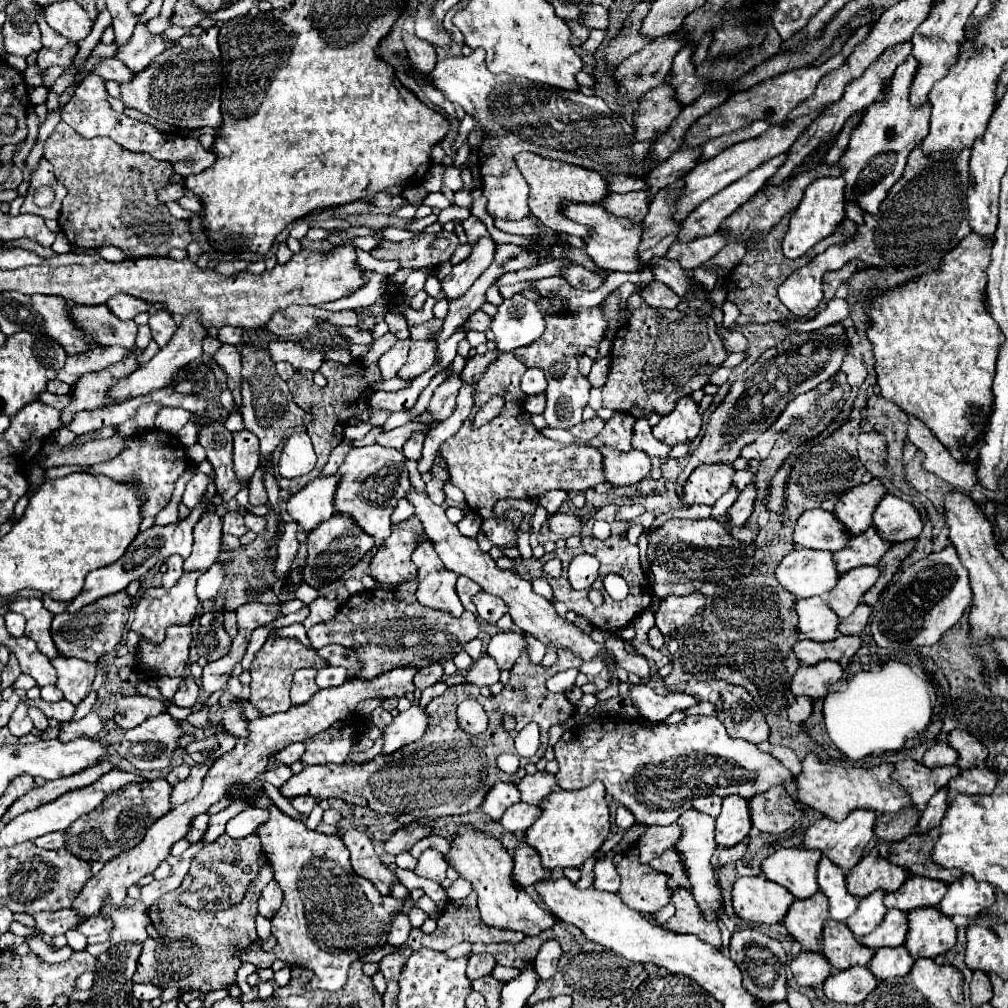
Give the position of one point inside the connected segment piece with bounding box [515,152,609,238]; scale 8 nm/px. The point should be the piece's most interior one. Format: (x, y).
(551, 181)

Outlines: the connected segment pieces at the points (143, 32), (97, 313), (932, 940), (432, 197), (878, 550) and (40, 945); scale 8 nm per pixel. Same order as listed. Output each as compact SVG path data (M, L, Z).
M137 24L131 40L123 48L117 48L115 58L127 68L131 68L131 72L139 72L147 68L149 62L163 50L165 40L161 36L151 36L145 24Z
M73 306L71 314L75 322L87 332L89 340L101 346L123 346L131 348L137 336L137 324L133 320L119 320L103 306Z
M915 908L915 912L907 912L907 926L903 946L913 958L935 958L955 946L957 928L937 908Z
M441 192L430 193L421 204L431 208L438 207L439 209L446 209L451 206L450 201Z
M867 528L865 532L861 532L859 536L851 536L847 546L839 552L835 552L835 566L839 568L839 574L857 568L857 566L865 566L865 564L879 564L881 556L891 548L889 542L881 540L879 534L875 532L875 528Z
M30 937L27 941L30 951L38 954L44 961L49 963L60 963L67 960L72 955L72 949L65 946L59 950L51 950L43 940Z

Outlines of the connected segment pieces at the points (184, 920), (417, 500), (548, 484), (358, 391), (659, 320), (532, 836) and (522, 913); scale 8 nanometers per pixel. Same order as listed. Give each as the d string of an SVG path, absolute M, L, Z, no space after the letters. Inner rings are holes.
M261 856L261 872L251 882L241 904L235 904L229 910L221 910L221 912L205 912L205 910L195 912L175 902L175 896L189 888L189 874L187 874L179 888L167 892L149 908L149 918L157 934L163 938L163 944L159 944L151 936L143 942L143 952L139 956L133 982L159 986L163 990L161 992L163 1002L179 1000L185 992L191 990L209 992L235 984L235 972L241 966L239 952L257 940L257 932L255 932L257 898L265 888L265 884L271 880L273 880L273 870L267 858Z
M415 486L409 488L407 496L405 496L413 508L415 508L415 516L421 520L423 530L427 532L427 536L433 540L435 550L439 554L439 558L443 560L447 570L453 570L455 574L463 574L469 576L471 580L475 580L485 592L503 598L503 602L509 606L509 614L513 618L513 622L527 634L533 634L535 638L539 638L541 642L545 642L547 646L555 646L555 648L569 648L573 650L579 658L583 658L585 662L599 656L603 646L593 642L591 636L587 636L585 632L581 632L575 624L567 624L565 618L559 618L553 604L549 600L545 600L543 596L537 596L531 590L531 582L519 578L517 574L509 572L509 570L501 570L497 568L497 564L493 562L493 558L487 552L481 552L477 542L463 536L457 530L457 524L449 522L449 518L445 516L445 508L437 506L429 500L429 496L425 492L419 492Z
M501 354L491 362L485 376L475 386L475 410L491 398L491 392L503 392L503 410L481 428L473 428L471 422L465 420L463 430L441 444L441 454L449 464L449 480L465 494L469 508L481 518L491 518L493 506L503 498L533 500L547 490L585 492L605 482L603 458L597 448L553 442L537 432L533 424L519 422L517 416L527 398L519 388L525 370L527 366L513 354ZM479 388L487 388L487 392L479 392Z
M325 360L323 366L321 366L321 374L327 378L327 386L325 388L319 388L315 382L313 382L313 372L309 370L295 370L295 374L287 380L287 386L293 394L293 400L299 408L303 408L305 412L311 412L315 416L315 420L307 426L307 434L311 436L313 440L313 446L315 446L315 454L317 454L317 466L301 476L301 478L293 478L293 480L285 480L285 478L279 478L279 484L281 488L289 490L291 494L295 494L297 490L301 490L311 478L319 476L323 466L327 464L329 460L329 454L331 450L341 442L339 440L339 424L347 424L351 418L355 418L357 414L361 414L367 406L367 398L373 394L369 390L369 384L371 382L377 382L381 380L381 374L379 374L379 368L377 364L371 364L369 368L365 368L361 362L353 362L351 366L341 366L339 362L329 362Z
M639 294L629 296L627 310L631 316L627 324L617 330L611 346L611 372L607 384L603 386L603 406L615 412L627 412L635 418L649 418L653 412L665 416L673 412L679 398L703 388L711 374L727 358L727 352L723 352L723 338L719 336L715 320L711 320L711 316L703 314L701 310L681 312L669 308L653 308Z
M595 780L587 788L581 790L557 790L543 798L539 804L541 816L525 830L525 842L535 848L541 856L541 864L547 870L553 868L579 868L587 858L591 858L605 836L609 834L609 808L605 802L605 786Z
M461 826L451 840L451 848L445 854L445 860L459 872L461 878L471 882L473 890L479 896L481 918L487 926L519 930L525 936L537 936L555 924L555 918L545 910L541 910L527 892L515 888L511 880L513 858L503 848L503 844L497 838L489 836L487 832L475 826Z

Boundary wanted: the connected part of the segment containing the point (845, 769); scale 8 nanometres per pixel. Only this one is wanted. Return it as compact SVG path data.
M809 754L803 760L803 772L797 776L797 798L807 806L815 808L823 816L839 822L849 812L857 808L867 808L875 812L901 812L903 808L911 808L913 800L909 792L893 778L894 764L882 762L872 770L857 768L839 762L819 762L815 754Z

